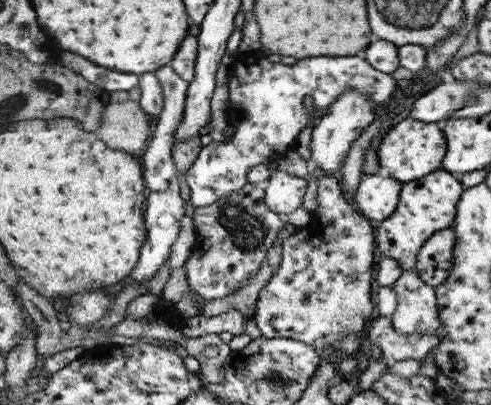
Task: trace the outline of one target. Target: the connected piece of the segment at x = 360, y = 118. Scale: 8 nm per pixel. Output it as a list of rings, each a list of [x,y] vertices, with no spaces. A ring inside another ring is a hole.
[[[349,89],[342,92],[339,100],[330,108],[330,112],[321,118],[313,129],[310,140],[310,164],[315,162],[324,172],[324,177],[337,175],[342,168],[342,162],[352,145],[355,138],[361,137],[361,134],[367,130],[369,124],[374,121],[375,112],[373,104],[367,100],[367,95],[357,89]]]

